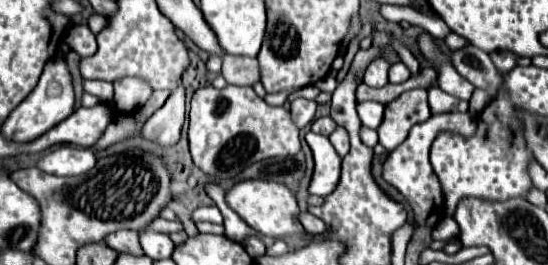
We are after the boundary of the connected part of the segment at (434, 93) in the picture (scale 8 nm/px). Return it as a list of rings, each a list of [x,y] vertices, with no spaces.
[[[432,86],[428,90],[428,104],[430,104],[432,114],[434,112],[454,112],[454,110],[466,112],[468,110],[468,102],[466,100],[450,96],[450,94],[442,92],[438,86]]]

